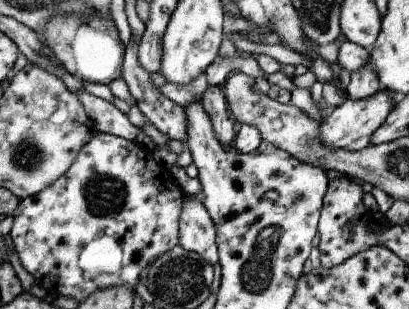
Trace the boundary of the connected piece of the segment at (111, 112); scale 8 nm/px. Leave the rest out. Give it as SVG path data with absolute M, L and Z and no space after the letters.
M85 90L77 94L89 118L94 120L96 132L108 133L134 141L140 131L127 114L122 113L113 103L91 95Z

